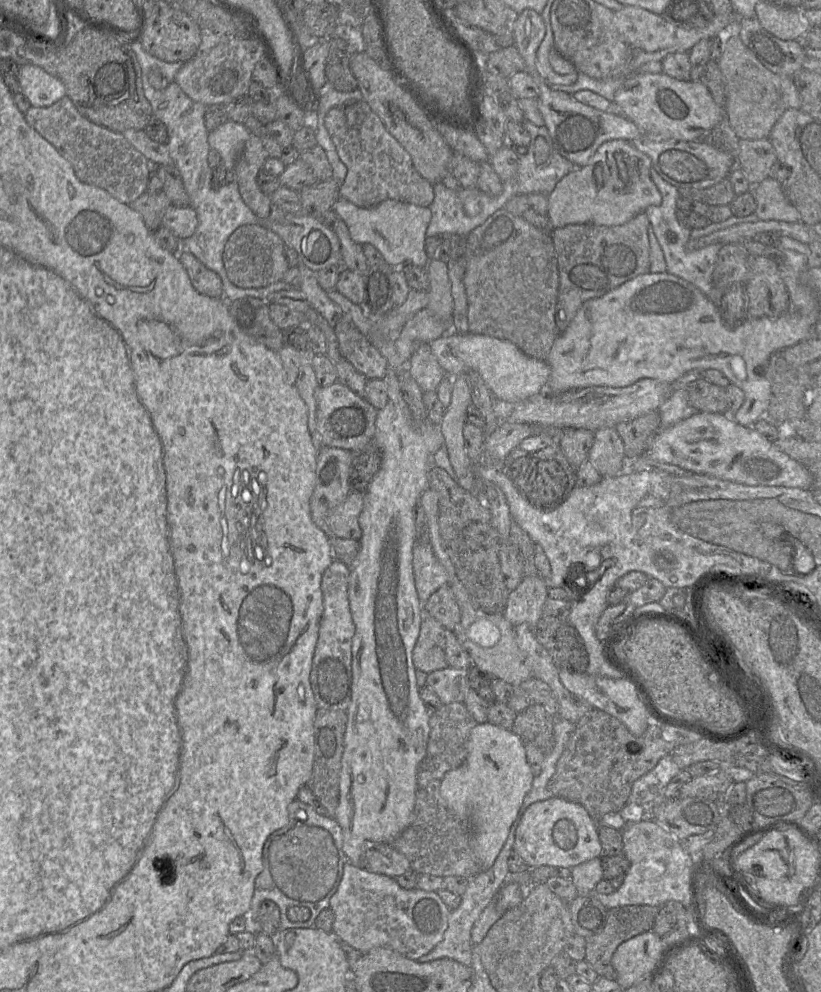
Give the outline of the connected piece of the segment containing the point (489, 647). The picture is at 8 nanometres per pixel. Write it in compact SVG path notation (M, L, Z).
M428 487L422 493L419 503L423 507L426 515L431 547L438 561L446 569L448 574L448 584L450 585L460 608L461 619L459 626L454 633L458 641L469 654L472 666L486 673L490 677L503 680L512 686L516 686L531 678L531 666L526 654L517 644L514 626L503 614L487 614L477 608L473 604L467 590L457 578L454 565L442 545L439 534L438 494Z

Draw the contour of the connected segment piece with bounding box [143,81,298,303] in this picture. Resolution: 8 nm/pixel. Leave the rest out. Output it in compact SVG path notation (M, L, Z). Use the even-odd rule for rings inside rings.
M173 81L163 90L156 90L153 86L143 84L143 92L152 106L153 117L162 121L168 132L167 147L178 169L184 188L190 200L190 207L196 212L198 225L195 232L186 239L180 240L180 252L189 252L194 255L206 268L214 271L221 279L223 285L223 299L228 303L245 297L252 297L267 301L269 297L281 290L297 290L279 281L262 288L243 289L229 281L223 263L223 251L230 235L240 226L259 224L260 219L244 203L236 181L233 181L219 189L212 186L212 171L208 164L210 146L204 115L205 105L193 101L188 97L179 85Z

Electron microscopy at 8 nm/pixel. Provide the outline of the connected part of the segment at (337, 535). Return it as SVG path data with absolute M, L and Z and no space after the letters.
M350 492L344 502L329 511L327 525L332 539L361 539L359 515L363 504L364 493Z

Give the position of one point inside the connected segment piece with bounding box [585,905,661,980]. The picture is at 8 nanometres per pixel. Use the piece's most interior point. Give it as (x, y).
(623, 923)

